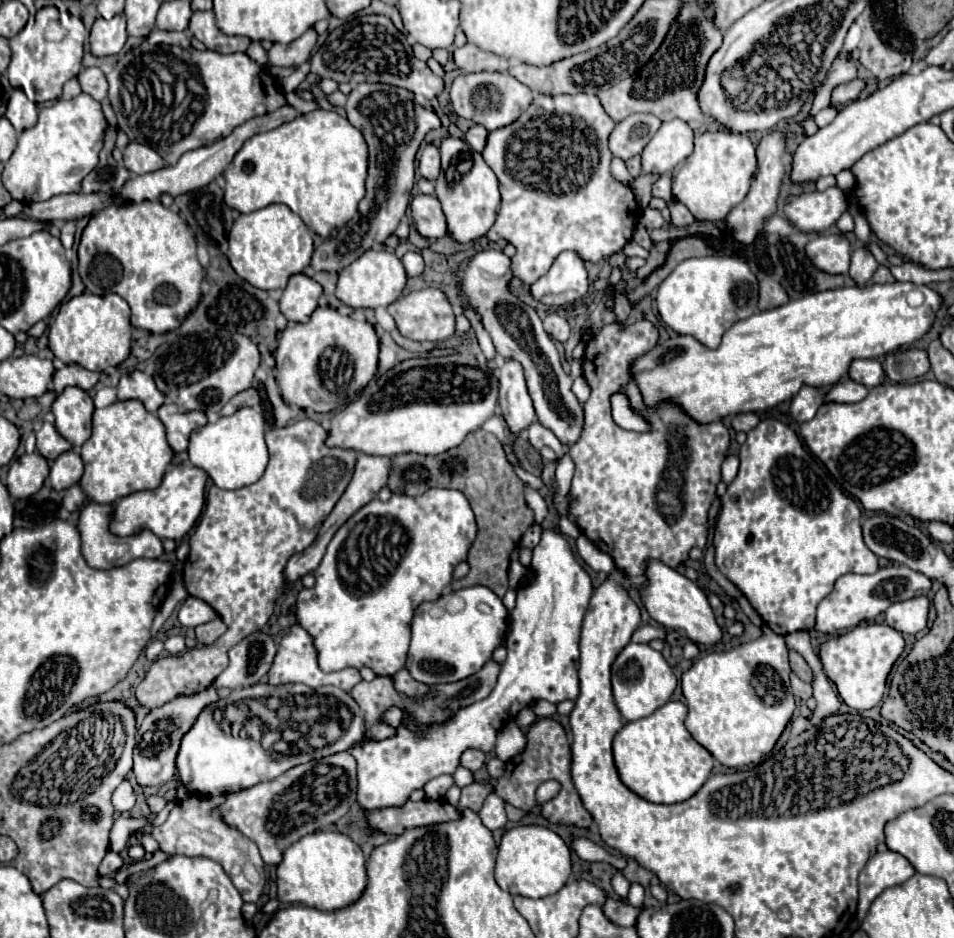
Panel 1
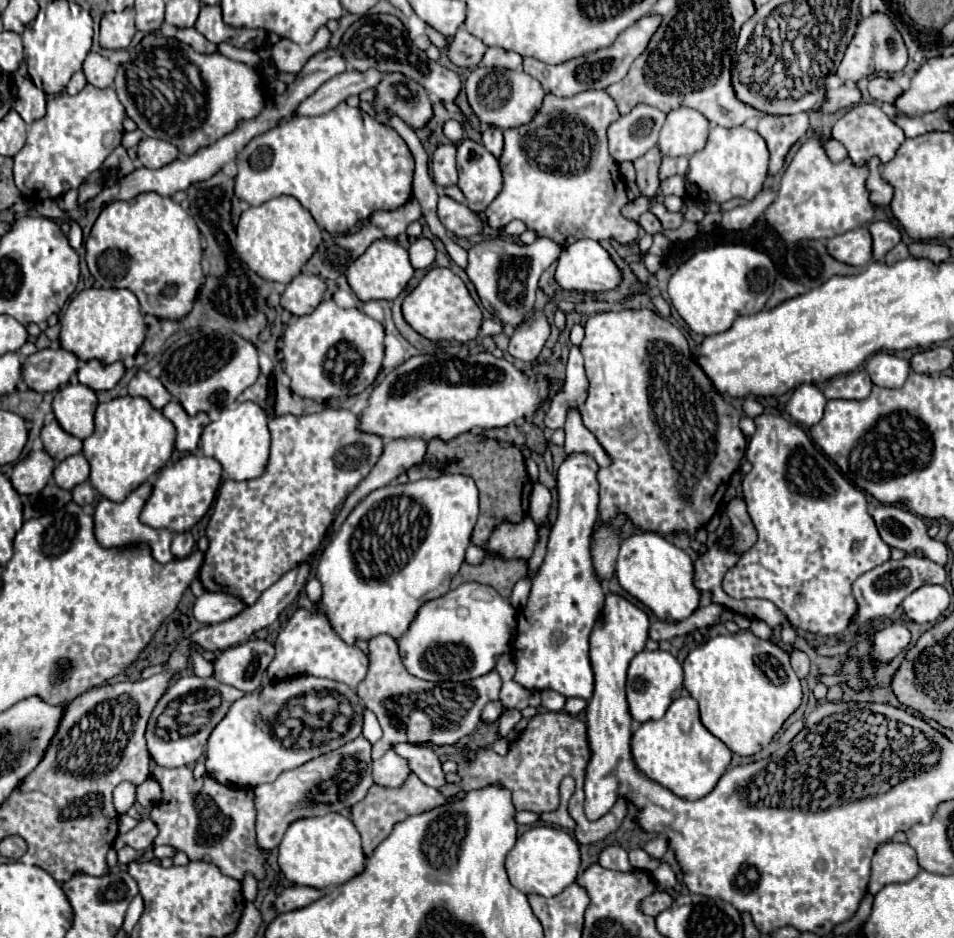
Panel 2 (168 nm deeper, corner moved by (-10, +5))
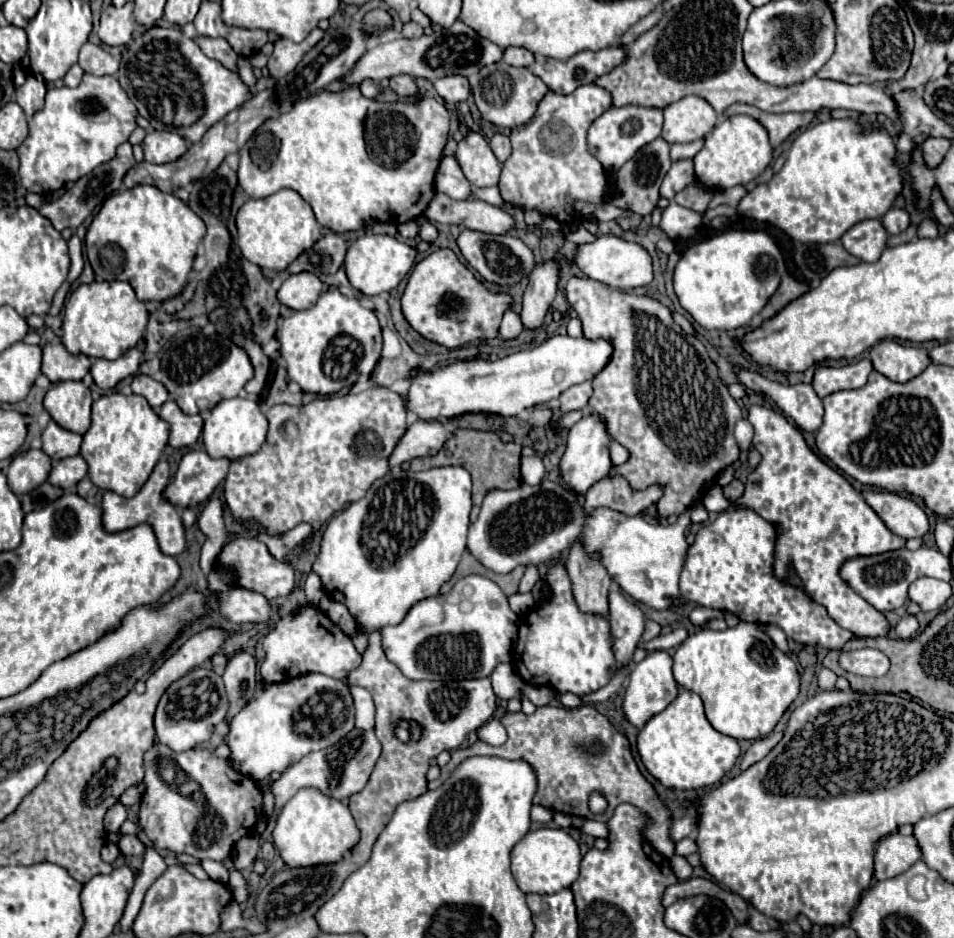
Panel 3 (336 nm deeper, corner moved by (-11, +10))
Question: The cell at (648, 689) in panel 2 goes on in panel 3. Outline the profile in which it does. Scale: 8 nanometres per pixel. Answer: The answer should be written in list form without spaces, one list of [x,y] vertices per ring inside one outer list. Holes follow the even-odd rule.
[[[651,651],[643,661],[633,665],[623,699],[623,711],[631,725],[641,729],[653,715],[661,713],[677,697],[677,681],[671,673],[671,667],[673,667],[673,657],[667,651]]]

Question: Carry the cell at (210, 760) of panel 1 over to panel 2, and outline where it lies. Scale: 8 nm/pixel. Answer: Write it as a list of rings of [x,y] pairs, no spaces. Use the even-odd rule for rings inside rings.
[[[300,676],[300,678],[274,681],[268,686],[264,686],[260,694],[248,694],[248,696],[236,700],[232,704],[230,712],[226,714],[226,718],[214,728],[214,732],[210,734],[210,740],[208,740],[208,750],[206,750],[208,776],[212,776],[214,780],[218,780],[222,784],[238,784],[238,786],[244,786],[244,788],[254,788],[254,786],[264,784],[264,782],[274,782],[278,774],[282,774],[286,770],[292,770],[292,768],[298,768],[304,762],[354,740],[362,732],[362,726],[356,720],[358,714],[354,716],[354,722],[344,736],[340,736],[338,740],[332,740],[328,744],[322,744],[322,746],[286,747],[277,738],[272,731],[272,718],[276,718],[282,706],[287,704],[291,698],[315,690],[334,690],[334,692],[346,696],[348,700],[354,700],[352,704],[356,704],[360,708],[360,710],[356,708],[356,712],[362,712],[362,704],[358,702],[356,692],[352,688],[340,684],[340,682],[322,680],[322,678],[316,678],[316,676]]]

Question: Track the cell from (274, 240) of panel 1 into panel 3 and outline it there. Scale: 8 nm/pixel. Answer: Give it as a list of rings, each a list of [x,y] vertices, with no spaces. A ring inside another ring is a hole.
[[[281,189],[265,199],[249,199],[237,213],[237,247],[243,257],[261,269],[285,271],[303,251],[311,249],[321,237],[313,209],[293,189]]]

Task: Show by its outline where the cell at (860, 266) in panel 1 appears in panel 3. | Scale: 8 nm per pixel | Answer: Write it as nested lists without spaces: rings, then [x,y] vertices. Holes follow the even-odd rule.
[[[889,209],[881,217],[881,223],[889,235],[897,235],[909,227],[909,213],[903,209]]]

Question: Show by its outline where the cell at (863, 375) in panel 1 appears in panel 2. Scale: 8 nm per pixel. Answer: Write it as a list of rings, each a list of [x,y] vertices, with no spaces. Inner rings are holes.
[[[878,352],[868,358],[866,370],[876,386],[900,388],[910,374],[910,362],[888,352]]]

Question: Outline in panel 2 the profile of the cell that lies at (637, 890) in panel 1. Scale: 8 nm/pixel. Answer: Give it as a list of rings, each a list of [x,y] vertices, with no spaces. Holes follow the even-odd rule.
[[[656,836],[654,840],[644,842],[640,848],[646,850],[652,858],[662,858],[666,854],[666,850],[668,850],[668,840],[664,836]]]

